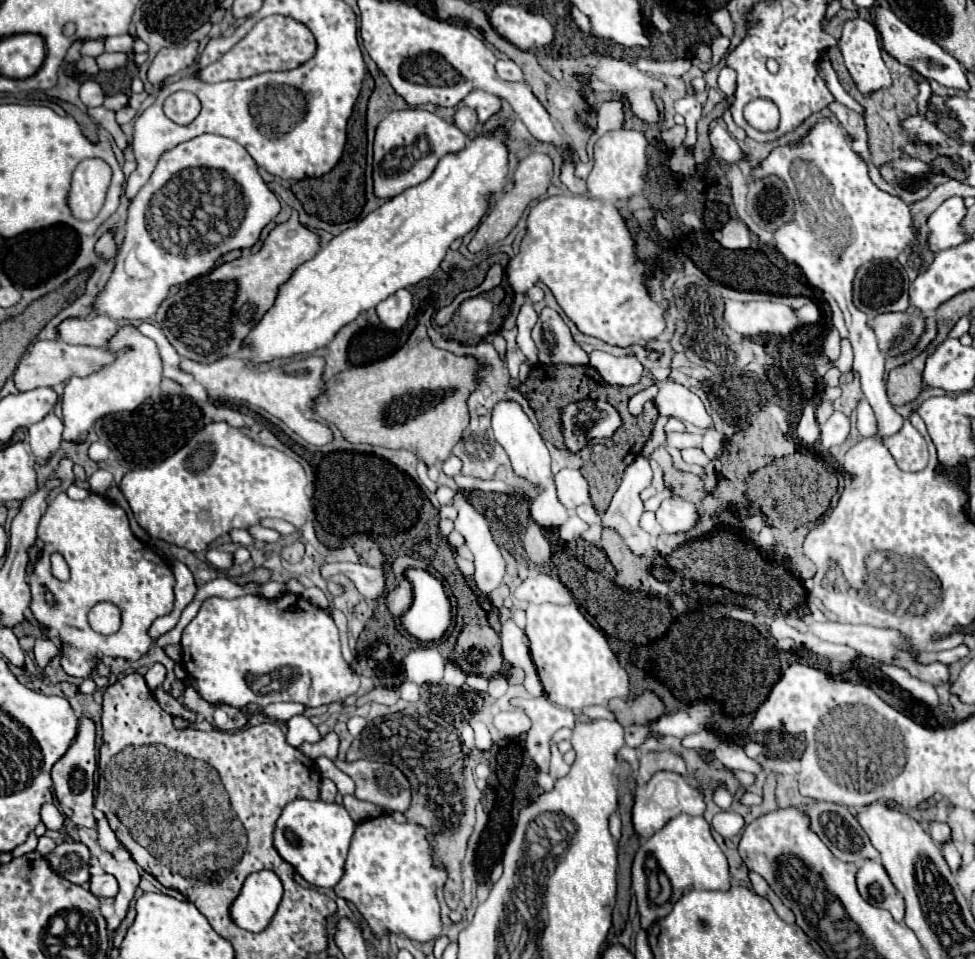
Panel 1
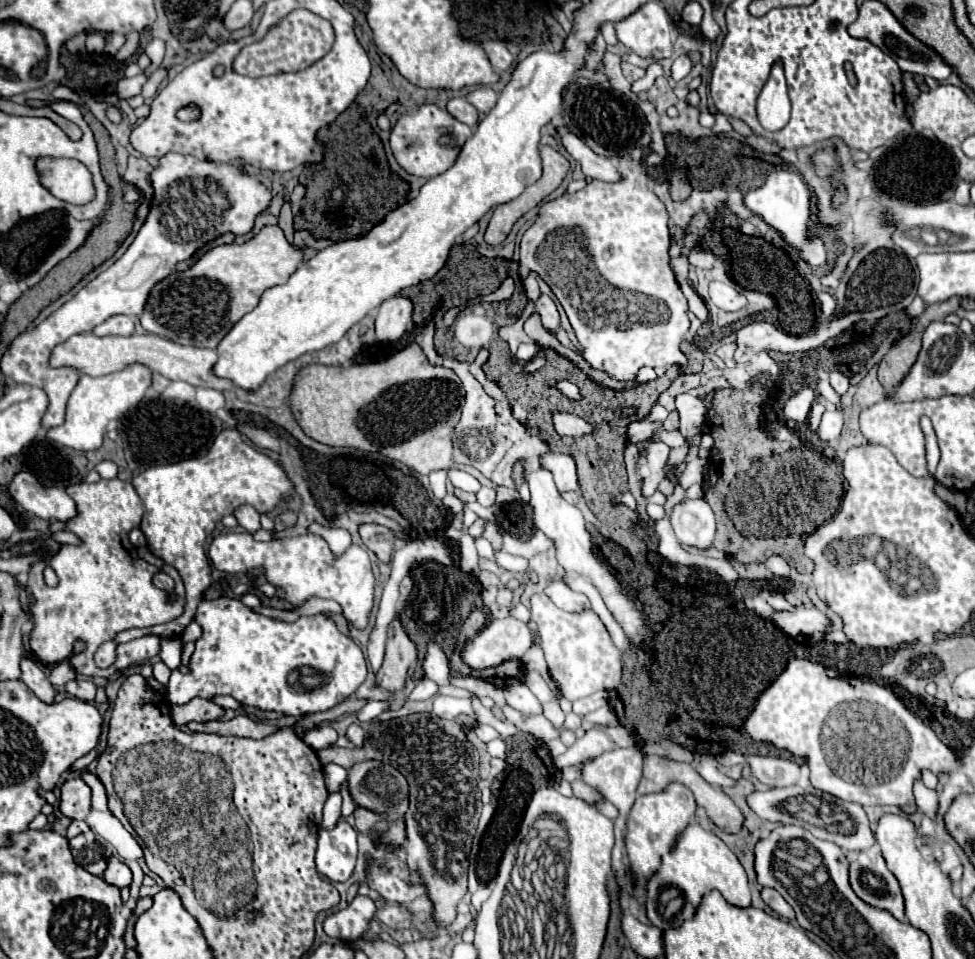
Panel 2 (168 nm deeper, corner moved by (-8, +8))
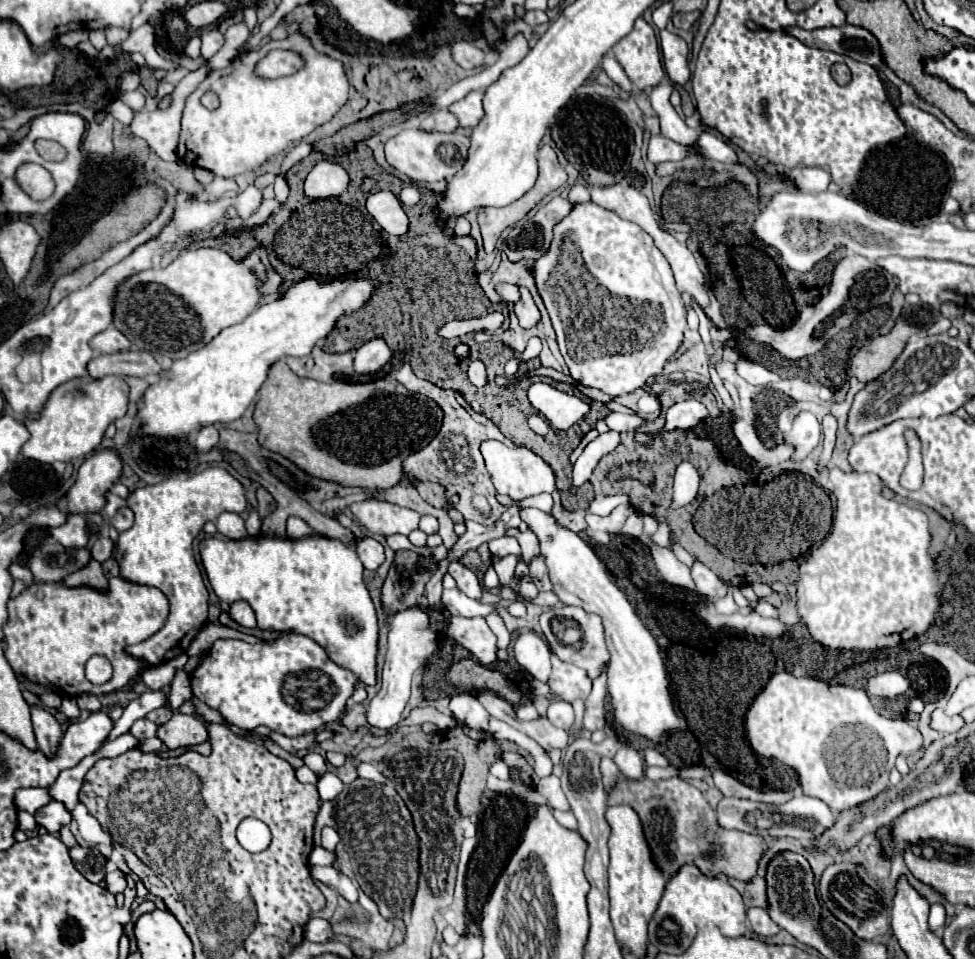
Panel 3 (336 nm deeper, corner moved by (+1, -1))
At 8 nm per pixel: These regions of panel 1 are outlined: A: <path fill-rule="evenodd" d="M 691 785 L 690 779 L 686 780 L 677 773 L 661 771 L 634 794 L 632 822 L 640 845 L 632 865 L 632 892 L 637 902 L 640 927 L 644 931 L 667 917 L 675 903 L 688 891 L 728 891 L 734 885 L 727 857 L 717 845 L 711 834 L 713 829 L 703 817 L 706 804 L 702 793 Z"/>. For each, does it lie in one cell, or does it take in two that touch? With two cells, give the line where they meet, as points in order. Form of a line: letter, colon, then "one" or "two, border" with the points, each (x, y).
A: two, border (702, 816), (686, 813), (678, 814), (652, 835), (640, 840)

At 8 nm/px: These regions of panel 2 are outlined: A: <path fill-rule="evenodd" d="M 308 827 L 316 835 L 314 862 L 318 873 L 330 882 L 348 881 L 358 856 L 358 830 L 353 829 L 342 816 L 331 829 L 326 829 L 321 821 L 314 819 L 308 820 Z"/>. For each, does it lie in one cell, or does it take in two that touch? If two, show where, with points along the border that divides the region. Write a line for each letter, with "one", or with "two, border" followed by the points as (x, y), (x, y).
A: one

